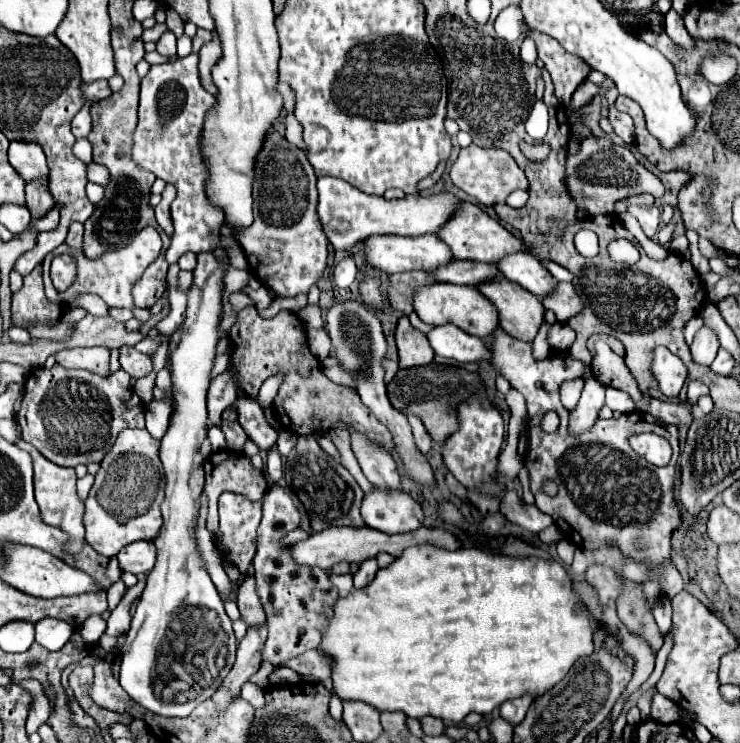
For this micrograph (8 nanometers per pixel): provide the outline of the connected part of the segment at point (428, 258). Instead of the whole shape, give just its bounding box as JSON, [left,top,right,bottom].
[365,233,453,273]

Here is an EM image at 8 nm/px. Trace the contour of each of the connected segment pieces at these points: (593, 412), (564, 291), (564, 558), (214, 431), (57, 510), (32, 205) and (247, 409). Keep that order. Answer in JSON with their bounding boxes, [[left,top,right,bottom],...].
[[571,377,605,431],[541,283,581,321],[557,540,575,565],[208,426,227,452],[17,441,85,553],[27,183,55,221],[239,397,277,451]]

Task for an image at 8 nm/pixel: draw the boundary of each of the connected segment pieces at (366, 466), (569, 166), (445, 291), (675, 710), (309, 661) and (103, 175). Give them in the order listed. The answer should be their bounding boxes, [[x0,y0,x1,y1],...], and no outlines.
[[349,429,401,489],[565,139,663,215],[413,283,499,337],[651,691,679,724],[281,649,331,679],[87,163,109,185]]

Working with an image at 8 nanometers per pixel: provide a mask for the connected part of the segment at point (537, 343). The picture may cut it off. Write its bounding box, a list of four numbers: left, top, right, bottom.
[533,323,551,359]

